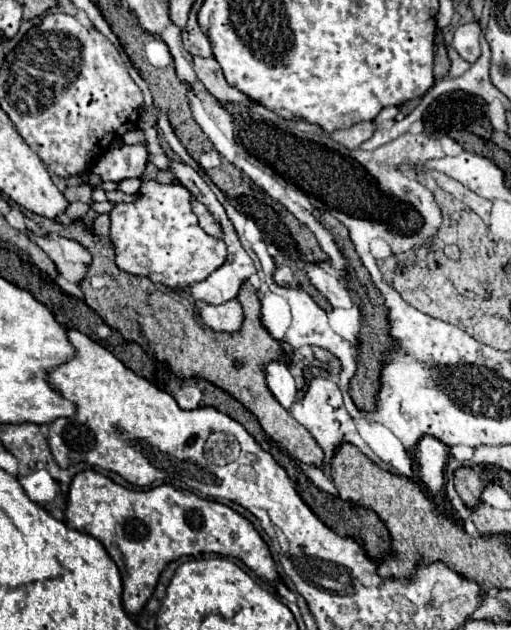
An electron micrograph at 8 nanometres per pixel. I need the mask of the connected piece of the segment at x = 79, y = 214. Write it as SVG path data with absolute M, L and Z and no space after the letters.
M81 202L71 203L67 210L62 215L55 218L55 220L65 225L70 225L73 222L86 221L85 216L89 208L88 205Z

